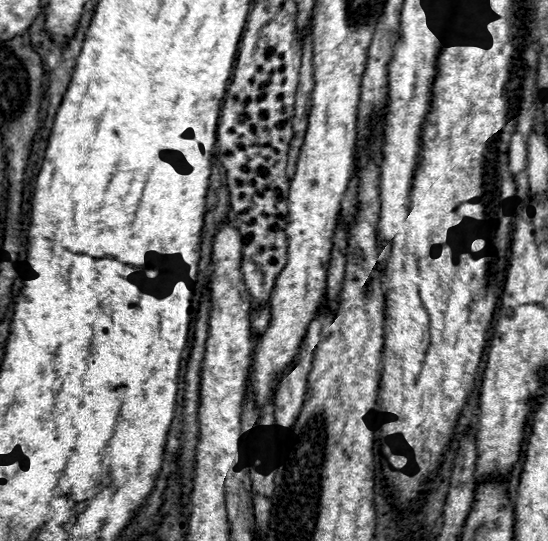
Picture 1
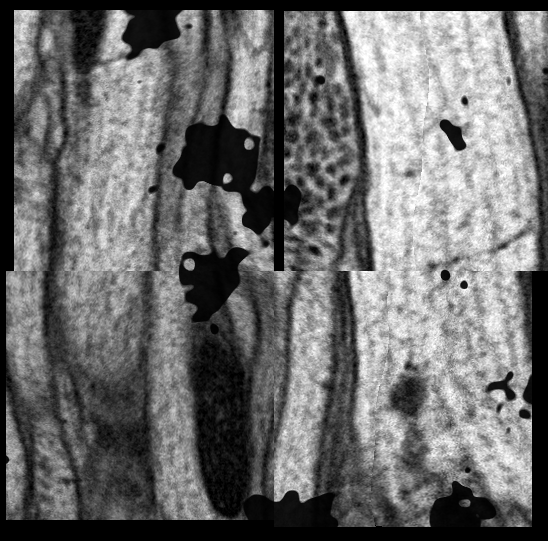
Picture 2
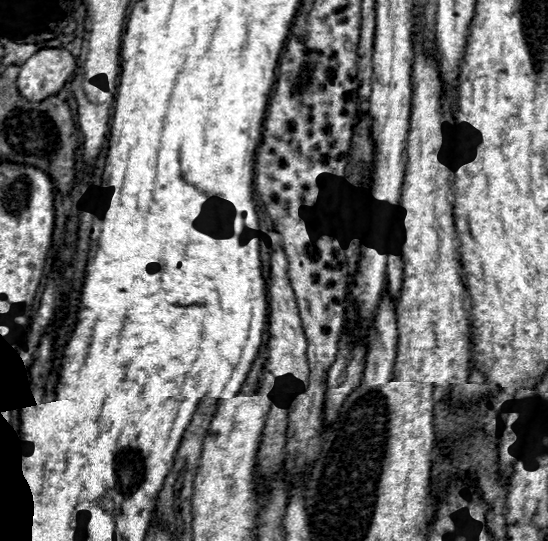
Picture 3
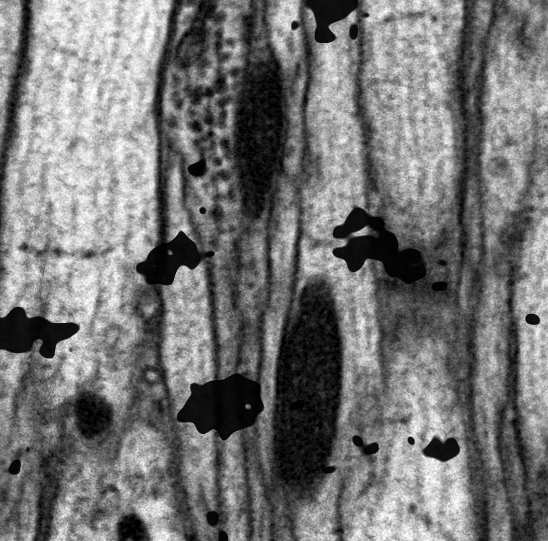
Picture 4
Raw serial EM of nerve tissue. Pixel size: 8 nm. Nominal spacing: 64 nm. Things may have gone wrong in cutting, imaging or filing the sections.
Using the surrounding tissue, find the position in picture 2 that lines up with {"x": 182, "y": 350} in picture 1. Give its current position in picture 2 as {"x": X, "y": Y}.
{"x": 354, "y": 351}

